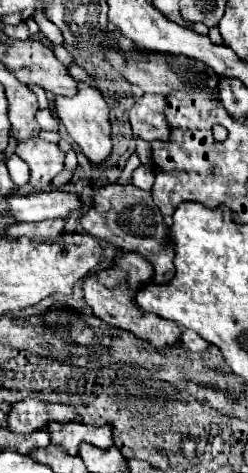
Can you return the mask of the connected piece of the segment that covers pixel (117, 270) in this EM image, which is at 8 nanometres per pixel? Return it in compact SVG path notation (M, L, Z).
M118 253L116 265L106 271L98 271L96 275L90 275L84 281L82 289L84 289L86 303L92 307L92 313L96 317L100 317L106 325L130 331L138 339L148 341L154 351L162 351L164 347L172 347L172 345L180 343L182 329L172 321L166 321L154 313L144 313L142 309L136 307L136 301L134 301L136 293L140 287L144 287L152 281L152 273L154 273L152 265L138 253Z

